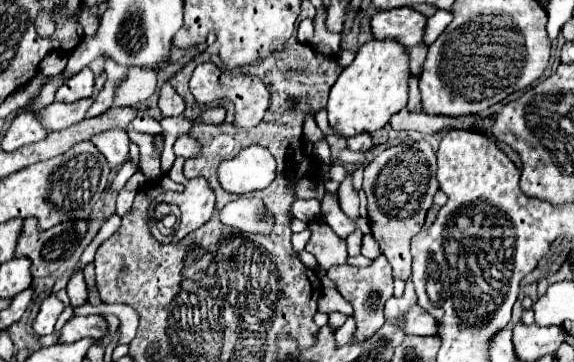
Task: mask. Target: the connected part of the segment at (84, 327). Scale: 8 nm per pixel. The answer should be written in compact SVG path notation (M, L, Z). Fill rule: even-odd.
M74 315L64 327L60 335L60 343L74 343L84 337L90 339L100 339L108 329L108 323L100 315L90 315L90 317L78 317Z

